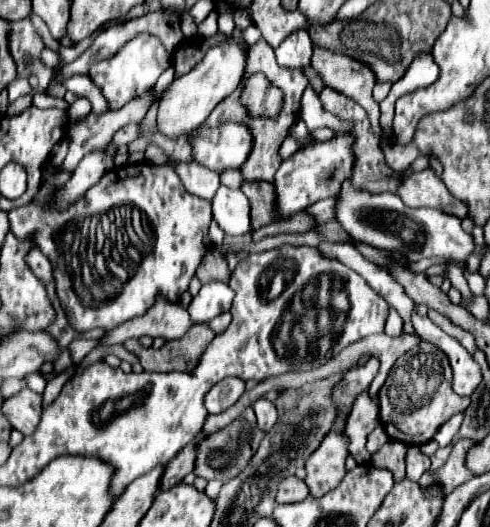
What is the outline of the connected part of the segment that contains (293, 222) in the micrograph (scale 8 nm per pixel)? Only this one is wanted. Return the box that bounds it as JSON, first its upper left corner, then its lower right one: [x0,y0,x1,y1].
[252,211,314,241]

